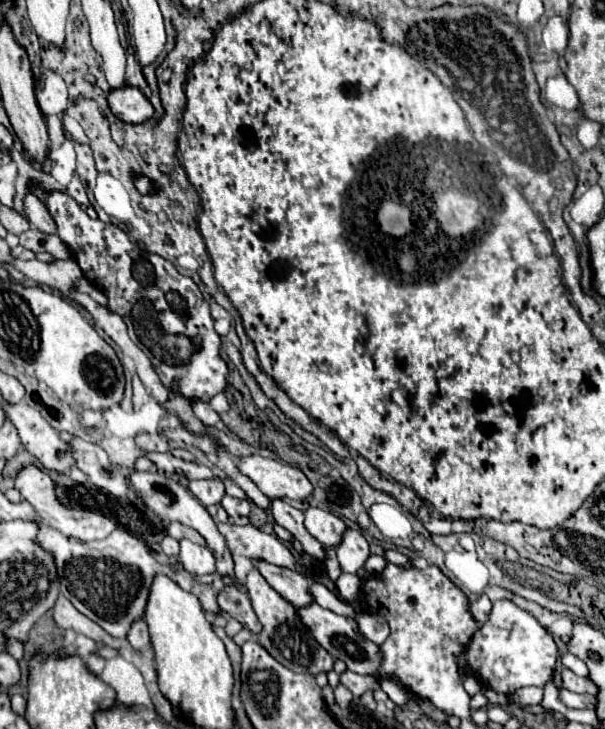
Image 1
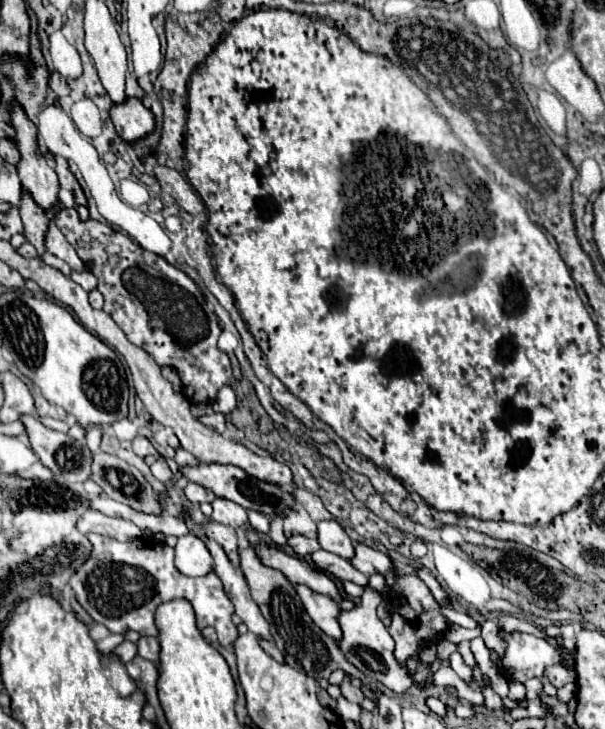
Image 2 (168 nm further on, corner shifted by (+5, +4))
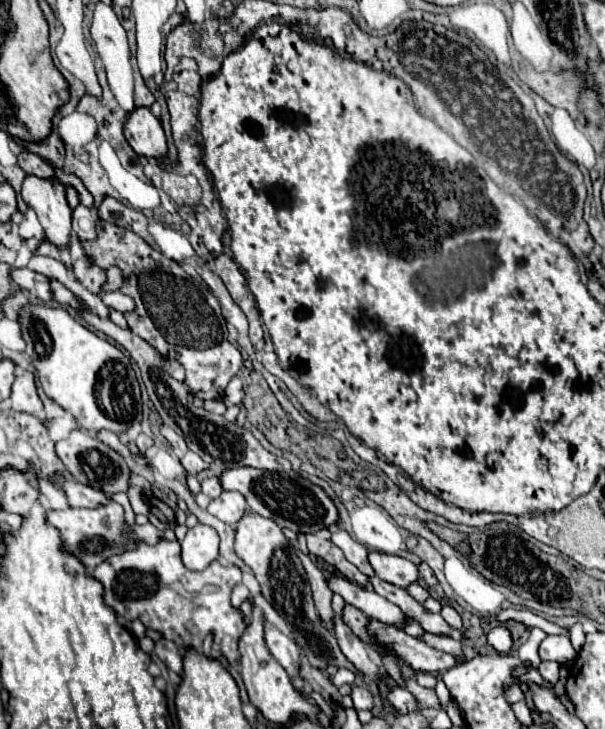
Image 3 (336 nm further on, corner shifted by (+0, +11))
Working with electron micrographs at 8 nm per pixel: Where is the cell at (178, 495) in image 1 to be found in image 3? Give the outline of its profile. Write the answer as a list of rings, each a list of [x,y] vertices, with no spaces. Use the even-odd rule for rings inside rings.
[[[265,620],[265,644],[271,650],[271,654],[275,656],[275,660],[287,670],[287,674],[293,678],[293,684],[297,690],[305,692],[305,682],[297,676],[297,666],[301,662],[301,650],[297,648],[297,644],[285,636],[275,624],[271,624],[269,620]]]

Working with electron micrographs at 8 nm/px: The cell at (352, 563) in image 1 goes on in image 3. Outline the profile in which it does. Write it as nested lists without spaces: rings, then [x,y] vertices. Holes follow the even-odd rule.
[[[369,552],[369,564],[381,580],[401,588],[409,586],[419,576],[417,566],[401,556],[383,556],[383,552]]]

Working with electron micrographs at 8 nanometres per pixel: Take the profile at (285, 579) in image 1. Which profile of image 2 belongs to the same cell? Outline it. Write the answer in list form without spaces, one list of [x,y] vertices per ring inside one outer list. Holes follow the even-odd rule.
[[[296,585],[296,591],[298,591],[308,615],[312,617],[312,621],[338,643],[342,639],[342,629],[338,625],[338,613],[340,613],[338,603],[334,603],[332,599],[326,599],[326,595],[318,595],[302,585]]]

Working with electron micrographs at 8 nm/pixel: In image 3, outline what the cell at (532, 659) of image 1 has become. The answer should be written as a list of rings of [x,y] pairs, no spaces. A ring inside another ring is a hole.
[[[547,636],[541,644],[539,644],[539,656],[541,660],[555,660],[559,664],[563,664],[565,660],[575,658],[575,650],[569,642],[569,636]]]

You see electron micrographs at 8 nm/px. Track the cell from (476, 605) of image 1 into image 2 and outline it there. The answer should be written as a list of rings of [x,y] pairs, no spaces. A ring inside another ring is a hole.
[[[484,621],[484,623],[482,623],[482,639],[484,639],[484,645],[498,655],[498,671],[500,671],[504,677],[508,677],[508,675],[510,675],[510,669],[502,665],[502,657],[504,657],[504,653],[506,653],[506,641],[500,637],[498,627],[496,627],[494,621]]]

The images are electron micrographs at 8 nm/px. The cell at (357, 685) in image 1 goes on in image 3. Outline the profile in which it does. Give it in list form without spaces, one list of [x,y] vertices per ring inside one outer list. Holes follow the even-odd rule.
[[[353,686],[351,698],[353,698],[353,704],[357,710],[371,710],[373,708],[373,694],[367,688]]]

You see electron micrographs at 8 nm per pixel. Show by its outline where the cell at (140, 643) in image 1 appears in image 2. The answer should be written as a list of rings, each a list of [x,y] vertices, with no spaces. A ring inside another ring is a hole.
[[[140,637],[138,641],[138,655],[158,665],[160,661],[160,643],[156,637]]]

